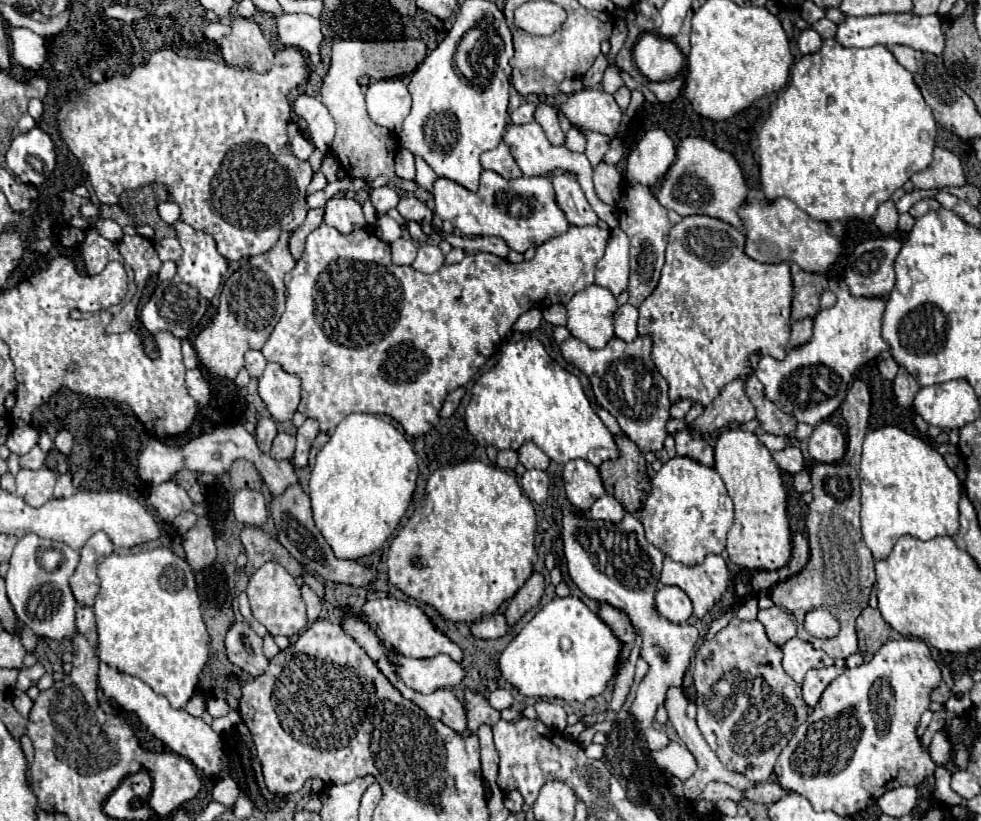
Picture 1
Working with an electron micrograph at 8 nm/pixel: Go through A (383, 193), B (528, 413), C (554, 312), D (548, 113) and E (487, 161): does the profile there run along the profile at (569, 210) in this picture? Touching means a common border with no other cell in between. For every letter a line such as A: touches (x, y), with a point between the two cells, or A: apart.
A: apart
B: apart
C: apart
D: apart
E: apart

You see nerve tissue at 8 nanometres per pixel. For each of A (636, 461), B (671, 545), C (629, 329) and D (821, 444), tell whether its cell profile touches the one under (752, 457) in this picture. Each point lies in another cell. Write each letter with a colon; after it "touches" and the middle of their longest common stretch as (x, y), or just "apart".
A: apart
B: touches (731, 501)
C: apart
D: apart

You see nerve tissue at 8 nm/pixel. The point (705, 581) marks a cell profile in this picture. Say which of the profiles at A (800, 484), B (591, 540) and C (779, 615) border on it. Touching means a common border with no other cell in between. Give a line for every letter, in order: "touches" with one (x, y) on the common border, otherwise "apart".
A: apart
B: touches (662, 564)
C: apart

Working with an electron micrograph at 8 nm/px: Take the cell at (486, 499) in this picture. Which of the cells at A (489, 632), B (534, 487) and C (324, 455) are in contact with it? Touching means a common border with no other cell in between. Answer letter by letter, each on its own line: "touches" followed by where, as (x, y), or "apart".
A: touches (485, 615)
B: touches (524, 491)
C: touches (395, 531)

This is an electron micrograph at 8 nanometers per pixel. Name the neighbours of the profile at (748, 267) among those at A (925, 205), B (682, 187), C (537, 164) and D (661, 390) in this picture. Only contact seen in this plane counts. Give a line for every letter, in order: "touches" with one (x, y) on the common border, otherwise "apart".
A: apart
B: touches (715, 217)
C: apart
D: touches (656, 367)

